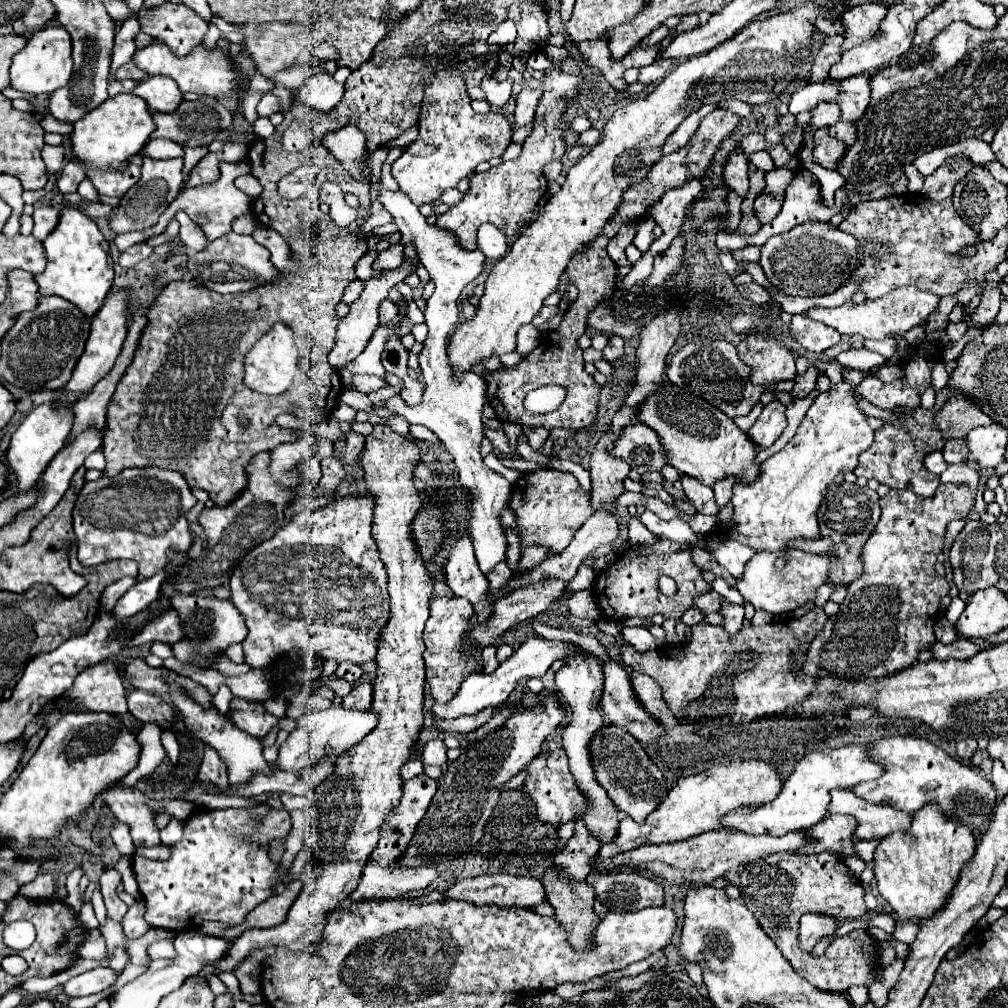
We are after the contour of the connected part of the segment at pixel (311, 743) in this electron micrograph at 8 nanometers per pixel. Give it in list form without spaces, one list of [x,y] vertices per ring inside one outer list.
[[[330,706],[328,710],[320,710],[320,712],[308,712],[300,718],[298,728],[290,734],[290,738],[280,746],[278,750],[278,758],[276,758],[276,768],[284,770],[284,772],[298,772],[298,770],[306,770],[314,764],[318,764],[322,758],[328,756],[342,756],[346,754],[350,748],[354,748],[358,742],[362,742],[362,738],[374,730],[376,726],[374,712],[366,710],[366,712],[358,712],[358,710],[344,710],[342,706]]]

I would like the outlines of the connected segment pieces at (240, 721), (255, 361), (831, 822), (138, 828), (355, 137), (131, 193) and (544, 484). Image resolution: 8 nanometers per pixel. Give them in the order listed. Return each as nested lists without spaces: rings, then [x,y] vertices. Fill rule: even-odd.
[[[232,696],[228,716],[232,718],[234,724],[238,724],[238,728],[250,732],[256,738],[264,738],[270,732],[270,728],[276,724],[288,732],[296,728],[296,722],[292,722],[290,718],[278,720],[272,714],[268,714],[262,702],[252,702],[252,700],[238,698],[238,696]]]
[[[274,324],[274,328],[266,336],[262,336],[254,344],[250,354],[246,356],[244,384],[256,392],[262,392],[262,394],[282,394],[284,390],[290,388],[294,378],[298,376],[296,360],[298,360],[298,348],[296,348],[296,340],[294,340],[292,330],[284,324]]]
[[[832,814],[818,822],[814,828],[810,828],[810,836],[816,840],[814,844],[802,848],[800,854],[818,854],[818,852],[832,852],[838,848],[840,852],[846,852],[848,856],[854,852],[852,850],[852,836],[858,826],[858,820],[854,816],[842,816],[842,814]]]
[[[120,782],[110,786],[108,792],[102,792],[100,798],[102,798],[104,804],[110,806],[110,810],[114,812],[114,816],[120,822],[126,822],[130,826],[130,836],[134,840],[134,846],[158,846],[160,844],[160,834],[158,834],[158,828],[156,828],[156,822],[154,822],[154,818],[158,814],[168,814],[178,820],[185,821],[195,809],[194,804],[184,802],[184,800],[152,800],[136,788],[122,788]]]
[[[344,126],[334,134],[328,134],[322,144],[348,168],[354,178],[362,178],[362,158],[364,158],[364,136],[356,126]]]
[[[144,158],[142,164],[142,178],[138,184],[134,184],[120,200],[118,208],[114,210],[114,216],[110,218],[110,230],[114,234],[124,234],[132,230],[146,230],[152,228],[160,214],[166,210],[166,206],[180,194],[184,176],[182,176],[182,158],[172,158],[172,160],[152,160]]]
[[[550,468],[526,472],[512,488],[510,508],[516,514],[522,546],[542,544],[554,552],[562,552],[562,548],[570,544],[574,532],[586,522],[586,518],[592,516],[590,494],[580,488],[578,480],[572,474]]]

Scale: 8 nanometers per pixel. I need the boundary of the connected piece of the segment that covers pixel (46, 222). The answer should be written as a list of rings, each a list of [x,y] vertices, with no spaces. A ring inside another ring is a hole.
[[[42,206],[34,210],[34,238],[44,240],[58,222],[58,210],[52,206]]]

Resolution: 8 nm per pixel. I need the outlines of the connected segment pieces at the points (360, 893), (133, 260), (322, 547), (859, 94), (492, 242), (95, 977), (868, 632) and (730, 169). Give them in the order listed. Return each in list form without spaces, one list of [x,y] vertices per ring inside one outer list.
[[[368,862],[362,870],[356,890],[348,898],[360,900],[360,898],[406,896],[408,892],[430,886],[436,878],[438,878],[438,872],[436,872],[436,868],[430,868],[430,866],[380,868],[380,866],[374,866]]]
[[[138,242],[138,244],[134,244],[134,246],[130,246],[126,252],[122,252],[120,254],[120,266],[124,266],[124,268],[134,268],[138,262],[142,262],[142,260],[146,260],[150,254],[152,254],[152,246],[148,244],[148,242]]]
[[[368,494],[346,496],[324,508],[296,514],[290,524],[240,560],[230,578],[230,592],[234,606],[246,618],[248,626],[248,636],[242,642],[246,664],[262,668],[294,648],[316,652],[324,660],[352,664],[364,664],[376,658],[382,628],[390,620],[390,598],[386,590],[386,568],[372,538],[374,504],[374,496]]]
[[[874,70],[842,80],[844,92],[834,100],[834,102],[838,102],[838,106],[842,110],[842,120],[856,122],[864,114],[864,110],[866,110],[866,106],[870,102],[868,80],[870,80],[872,74],[874,74]]]
[[[482,224],[478,228],[478,250],[490,260],[500,260],[508,250],[506,236],[494,224]]]
[[[110,966],[106,968],[94,968],[90,972],[84,972],[64,984],[64,992],[68,996],[88,996],[106,990],[108,986],[114,986],[120,978],[120,972],[114,972]]]
[[[940,484],[930,498],[920,498],[910,490],[890,490],[884,498],[880,498],[882,516],[862,552],[864,574],[848,584],[848,596],[838,614],[828,618],[826,628],[810,644],[808,660],[802,668],[806,674],[816,678],[838,676],[844,680],[882,678],[890,672],[912,666],[922,650],[930,650],[936,640],[934,622],[938,616],[940,598],[950,590],[948,582],[934,574],[936,556],[942,552],[942,538],[948,522],[966,518],[974,510],[974,500],[976,490],[968,484]]]
[[[736,148],[730,156],[728,162],[724,166],[724,180],[726,184],[738,192],[740,198],[746,198],[748,190],[750,190],[750,180],[748,180],[748,160],[744,158],[742,150]]]

